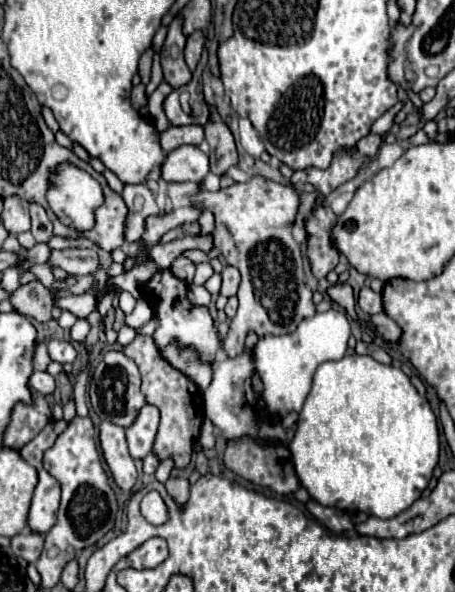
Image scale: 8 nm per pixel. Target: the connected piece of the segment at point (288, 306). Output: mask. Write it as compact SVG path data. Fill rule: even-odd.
M255 175L249 181L233 183L227 189L199 189L191 201L215 215L213 247L217 247L225 261L241 273L237 291L239 309L231 319L229 333L223 341L229 357L245 351L245 337L249 331L255 331L257 337L287 335L295 331L303 319L315 315L311 291L305 285L301 247L289 231L299 207L299 195L293 187ZM263 297L269 297L273 303L261 303Z

